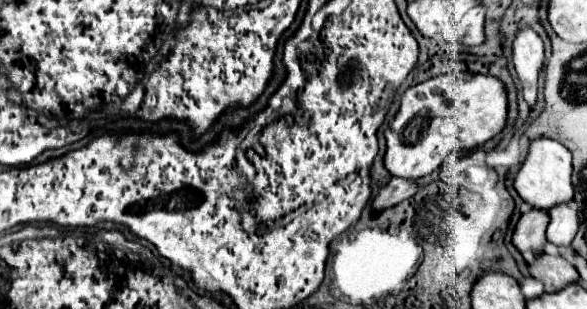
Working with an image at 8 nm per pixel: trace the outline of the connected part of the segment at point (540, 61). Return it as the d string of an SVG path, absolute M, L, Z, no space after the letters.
M521 29L515 35L513 49L513 63L523 81L523 97L529 105L535 105L539 95L539 73L545 65L543 41L533 29Z

